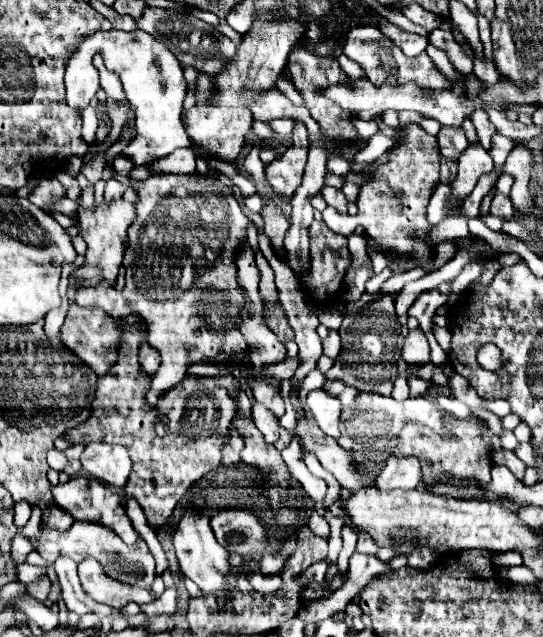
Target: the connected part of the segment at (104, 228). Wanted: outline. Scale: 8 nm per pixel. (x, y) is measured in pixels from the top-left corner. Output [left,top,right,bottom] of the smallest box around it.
[75,200,135,288]

